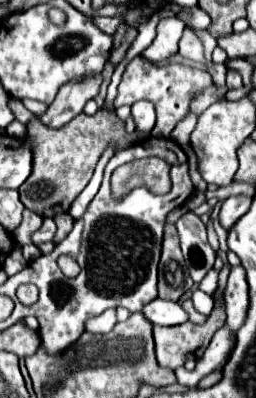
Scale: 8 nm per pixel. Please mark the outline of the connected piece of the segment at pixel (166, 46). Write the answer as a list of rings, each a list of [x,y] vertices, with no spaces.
[[[176,18],[162,20],[158,24],[158,34],[156,34],[154,42],[140,56],[144,56],[146,60],[150,60],[154,64],[168,60],[170,56],[174,56],[178,52],[178,40],[180,40],[182,30],[184,30],[184,22],[180,22]]]

